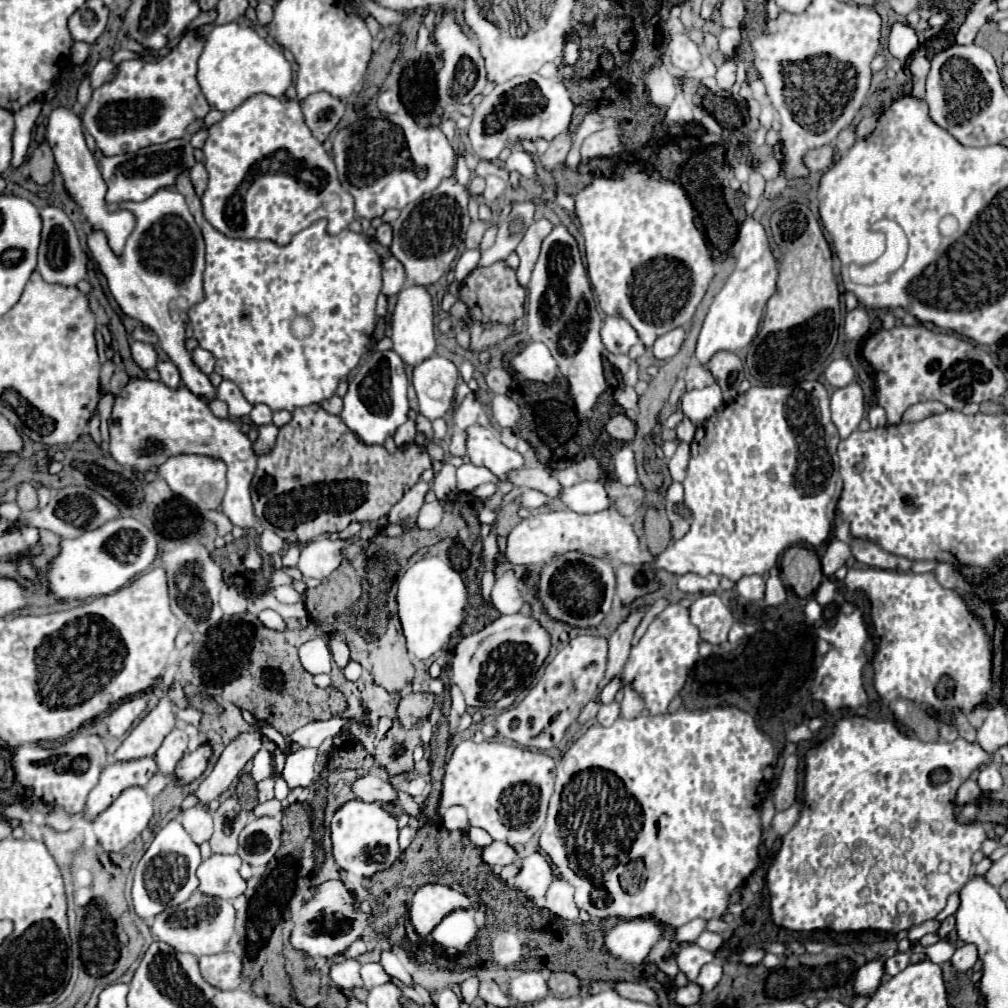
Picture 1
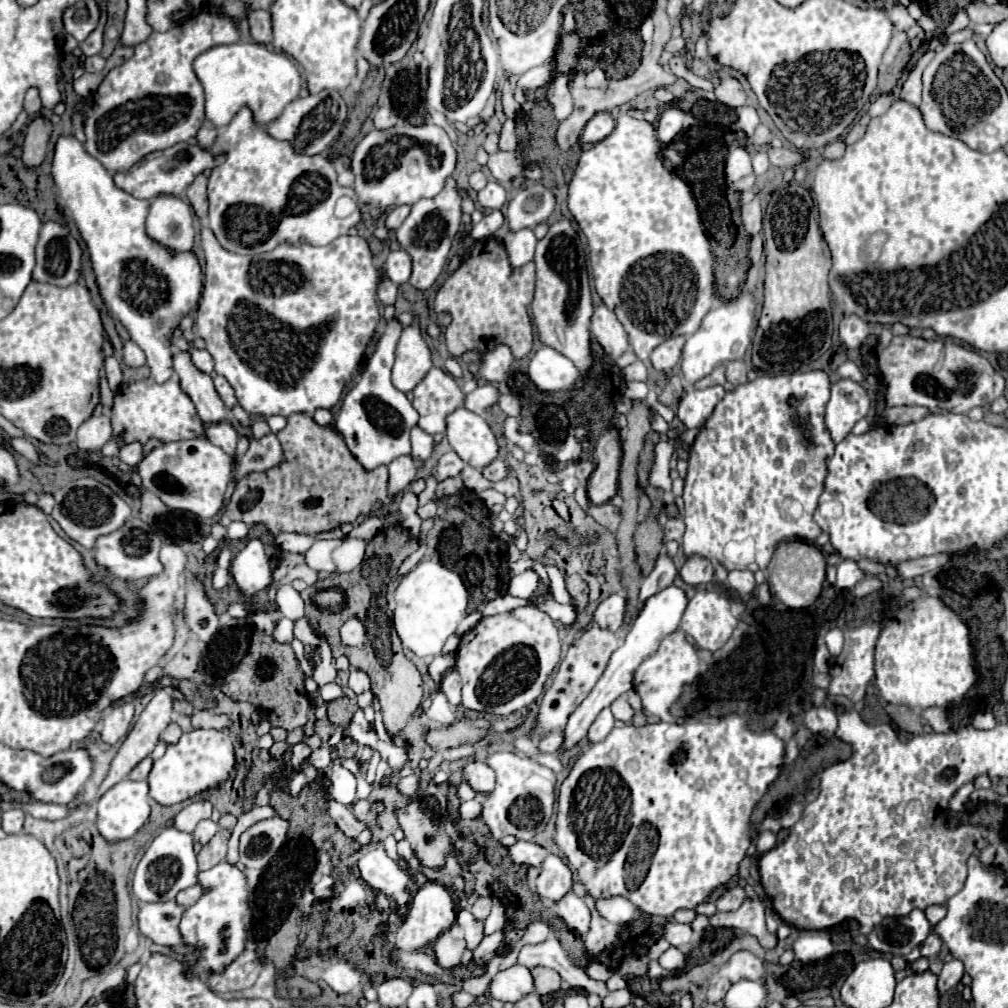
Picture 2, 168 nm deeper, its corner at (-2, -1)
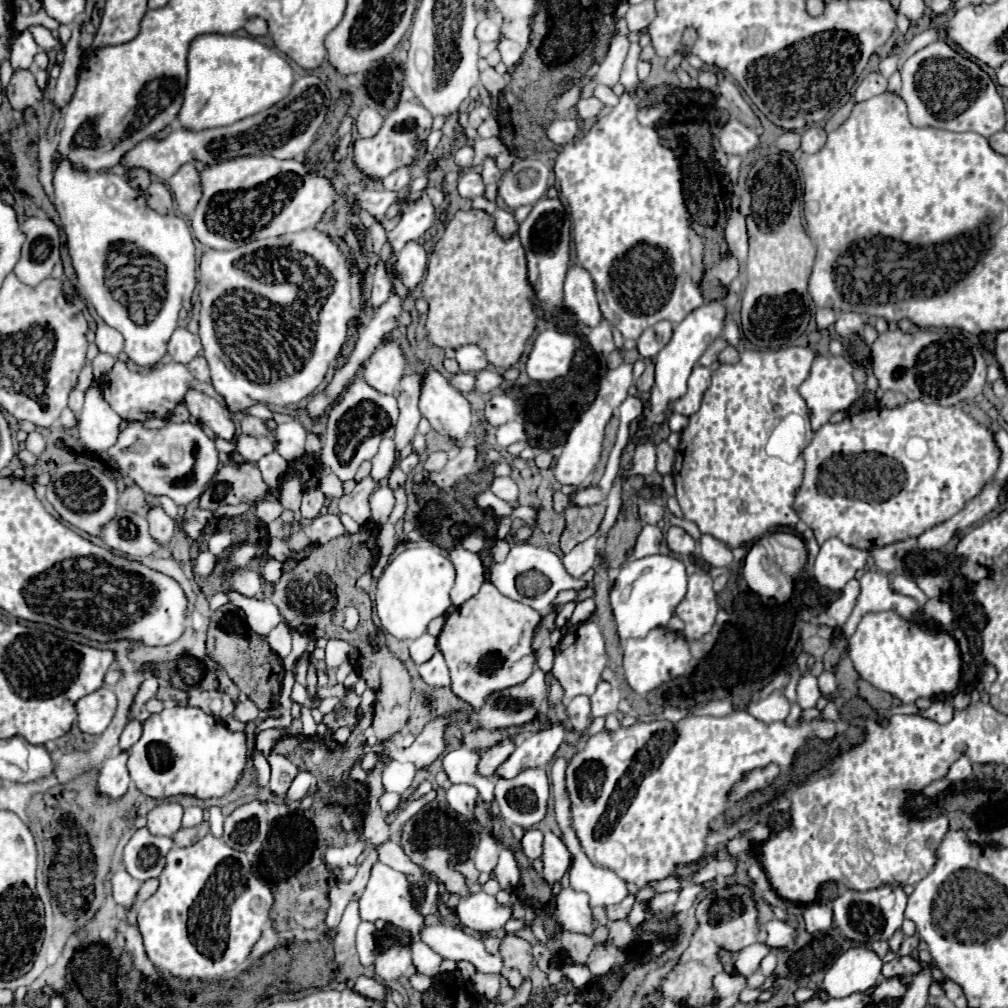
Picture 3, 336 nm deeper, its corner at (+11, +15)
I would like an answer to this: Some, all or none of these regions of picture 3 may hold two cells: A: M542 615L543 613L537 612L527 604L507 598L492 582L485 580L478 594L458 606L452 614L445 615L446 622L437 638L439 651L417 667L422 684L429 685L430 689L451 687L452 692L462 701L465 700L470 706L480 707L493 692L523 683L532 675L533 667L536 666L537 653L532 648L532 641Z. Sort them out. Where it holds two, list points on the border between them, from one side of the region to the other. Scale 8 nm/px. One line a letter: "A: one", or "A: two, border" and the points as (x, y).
A: two, border (439, 650), (448, 668), (451, 686)

